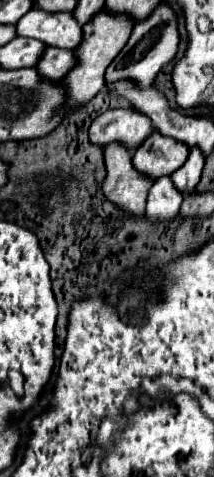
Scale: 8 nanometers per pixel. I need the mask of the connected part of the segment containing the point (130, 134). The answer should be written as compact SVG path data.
M131 107L109 109L93 121L89 129L89 139L91 143L97 145L123 141L131 151L135 151L151 131L153 127L147 115L139 115L139 111L131 111Z

